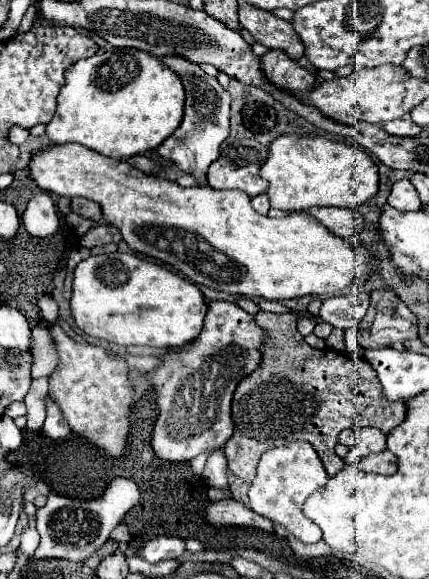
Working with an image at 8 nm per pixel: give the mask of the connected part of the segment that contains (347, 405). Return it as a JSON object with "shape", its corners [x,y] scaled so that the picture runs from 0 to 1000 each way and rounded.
{"shape":[[[599,541],[594,558],[622,572],[622,589],[608,596],[599,637],[566,651],[548,672],[538,696],[548,748],[520,775],[538,817],[557,827],[585,831],[594,824],[599,800],[622,775],[697,758],[734,772],[767,824],[776,824],[804,807],[804,796],[781,782],[795,741],[865,734],[907,748],[944,727],[944,696],[893,693],[883,655],[855,623],[776,603],[720,599],[688,565],[688,544]]]}

